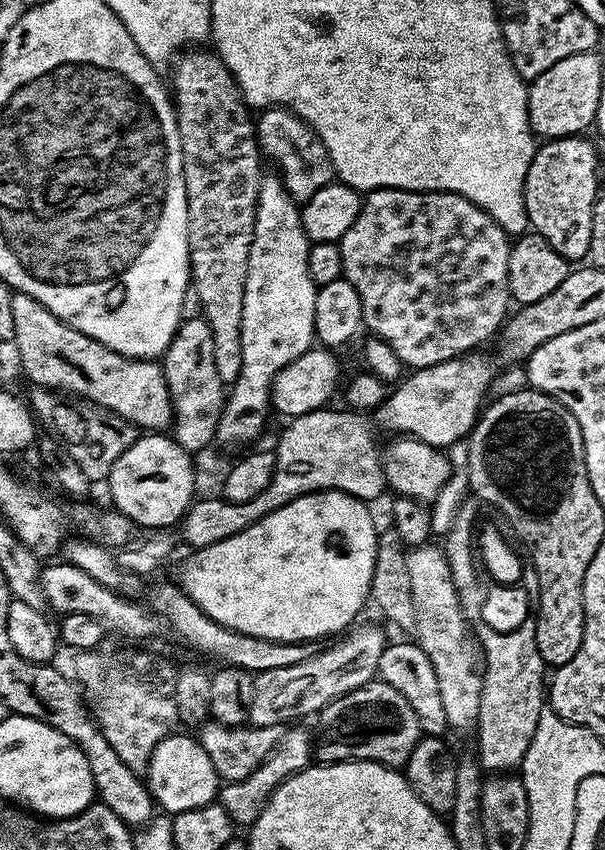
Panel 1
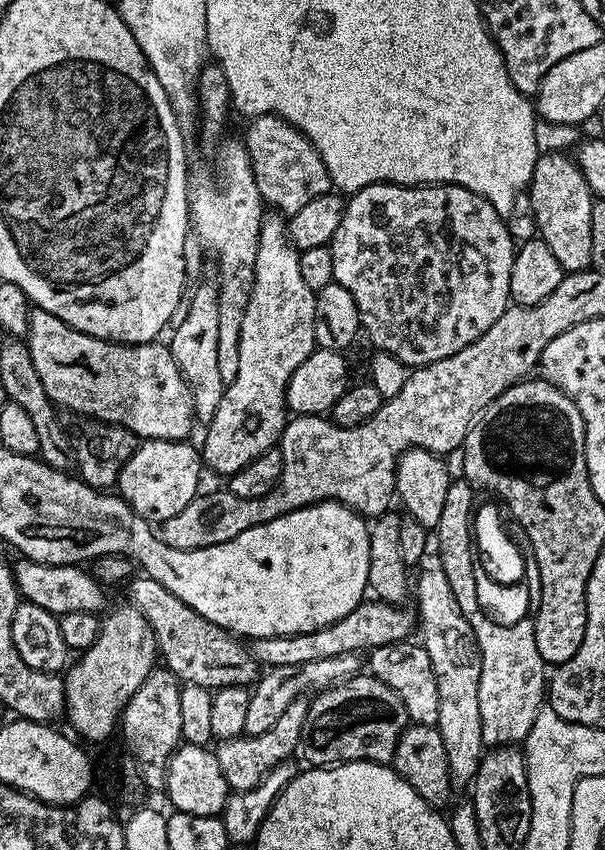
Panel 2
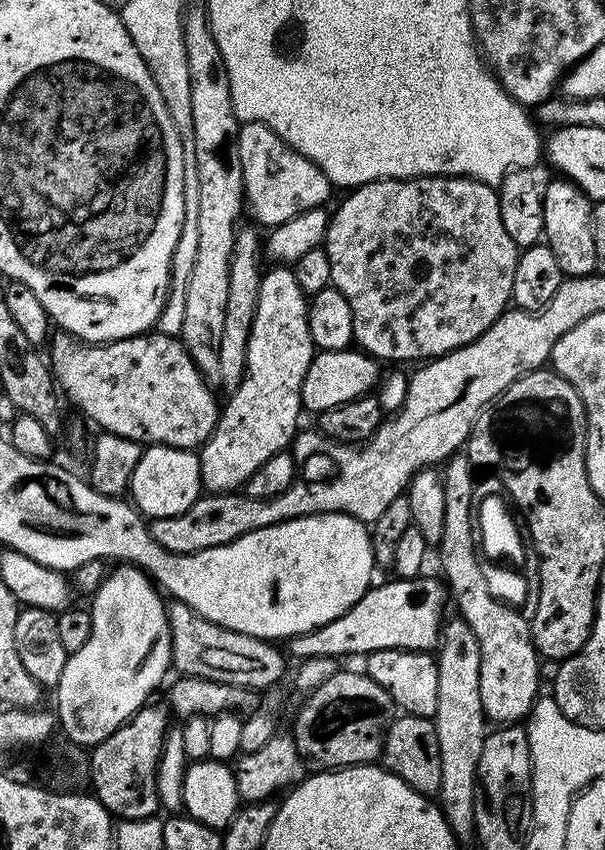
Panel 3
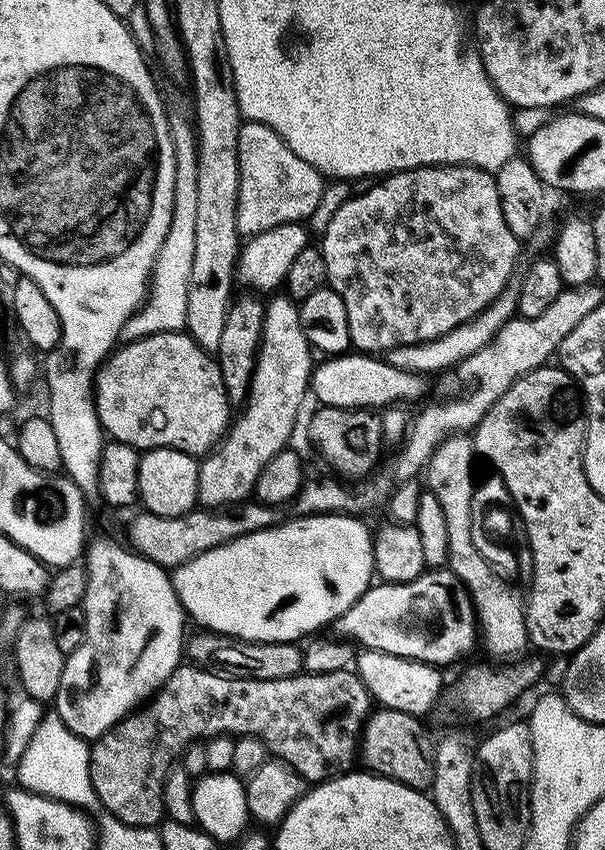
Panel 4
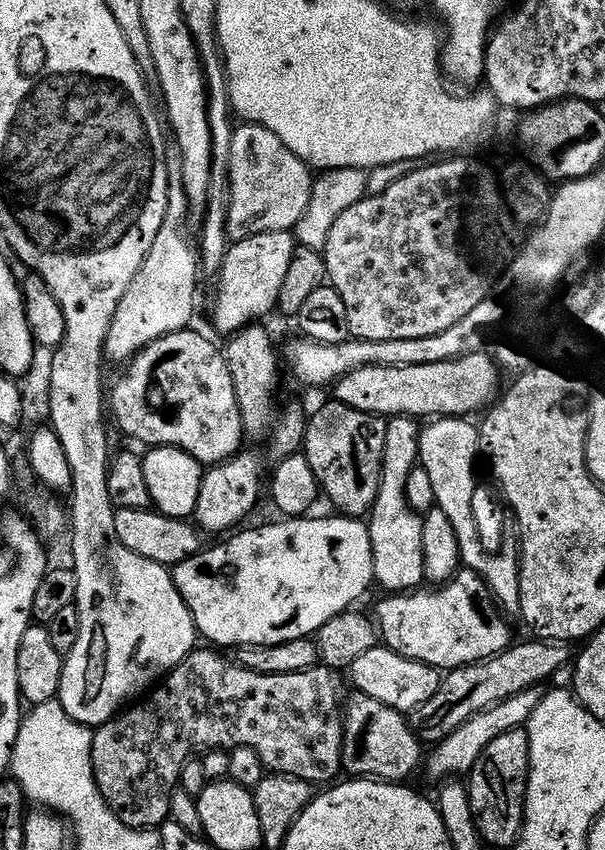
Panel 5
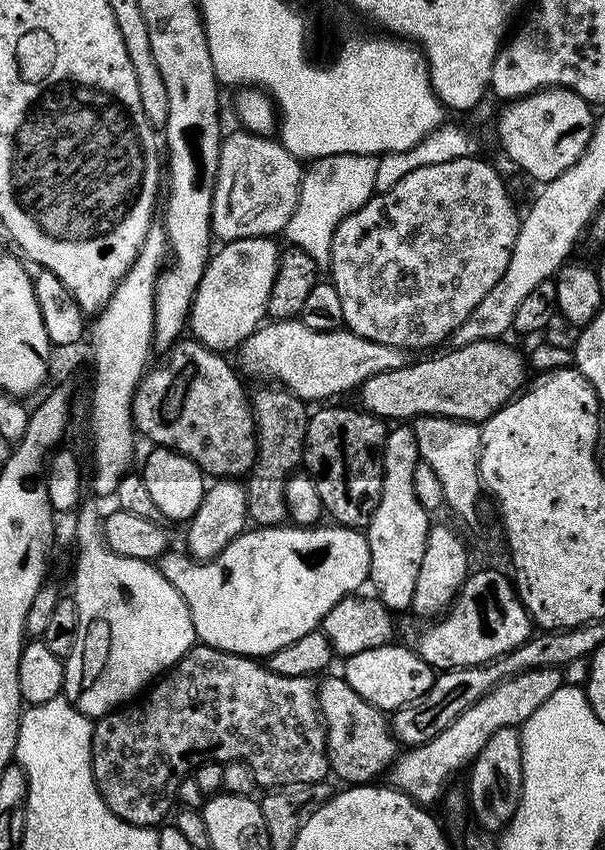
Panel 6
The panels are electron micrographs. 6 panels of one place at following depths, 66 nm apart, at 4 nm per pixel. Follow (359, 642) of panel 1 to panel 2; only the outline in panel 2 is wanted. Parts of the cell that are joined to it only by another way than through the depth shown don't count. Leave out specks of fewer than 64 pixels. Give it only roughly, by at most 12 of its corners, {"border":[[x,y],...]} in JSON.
{"border":[[358,652],[268,668],[251,689],[245,735],[270,730],[290,702],[361,675]]}

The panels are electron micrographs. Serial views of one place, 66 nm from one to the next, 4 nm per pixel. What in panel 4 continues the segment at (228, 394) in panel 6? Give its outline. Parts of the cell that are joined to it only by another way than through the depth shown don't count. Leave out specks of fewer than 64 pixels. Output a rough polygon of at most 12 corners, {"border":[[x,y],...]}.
{"border":[[184,330],[121,343],[94,395],[105,433],[203,457],[234,416]]}

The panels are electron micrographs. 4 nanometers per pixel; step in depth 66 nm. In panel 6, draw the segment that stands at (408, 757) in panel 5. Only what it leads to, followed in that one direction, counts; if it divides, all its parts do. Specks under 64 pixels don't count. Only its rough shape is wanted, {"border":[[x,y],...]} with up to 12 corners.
{"border":[[343,675],[319,681],[331,775],[375,781],[398,755],[389,717]]}

